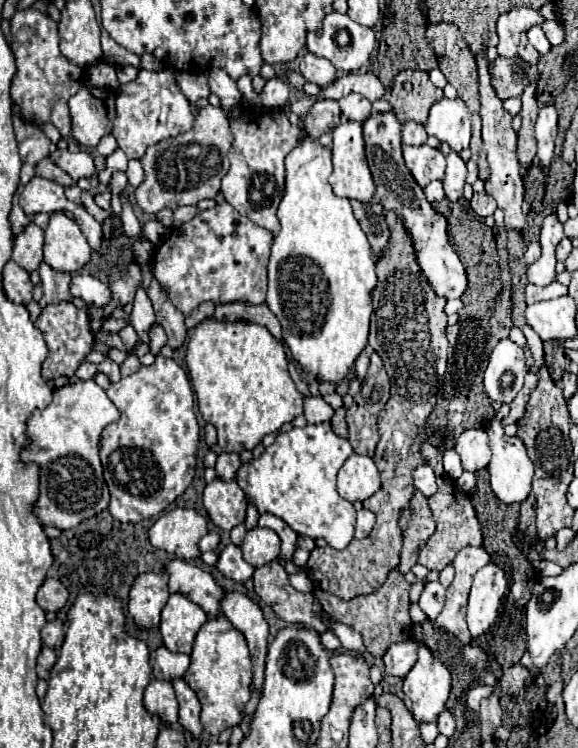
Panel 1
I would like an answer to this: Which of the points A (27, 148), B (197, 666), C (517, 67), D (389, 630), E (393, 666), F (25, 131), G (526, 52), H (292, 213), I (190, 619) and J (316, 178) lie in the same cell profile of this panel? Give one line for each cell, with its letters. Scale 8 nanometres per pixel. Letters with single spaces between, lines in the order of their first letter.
A F
B
C
D
E
G
H J
I

